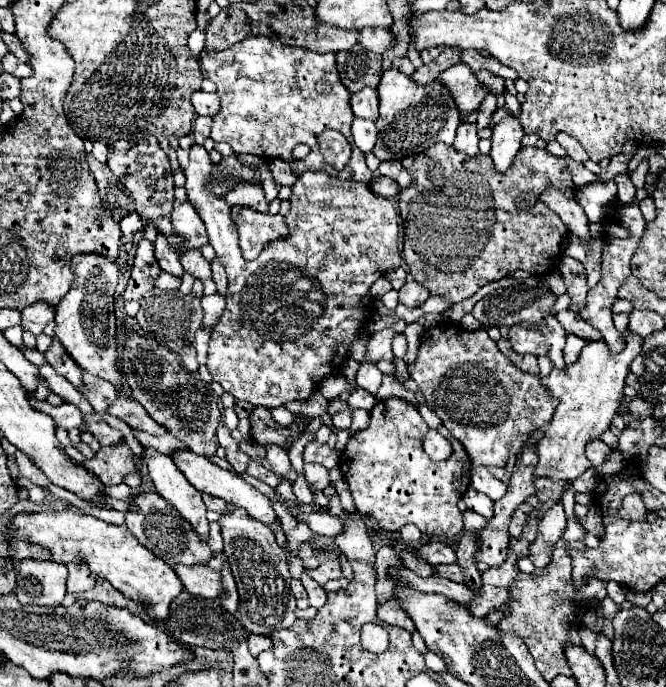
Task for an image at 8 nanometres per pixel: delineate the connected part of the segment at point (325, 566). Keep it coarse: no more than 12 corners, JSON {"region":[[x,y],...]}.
{"region":[[338,559],[322,563],[318,569],[306,569],[320,585],[340,579]]}

